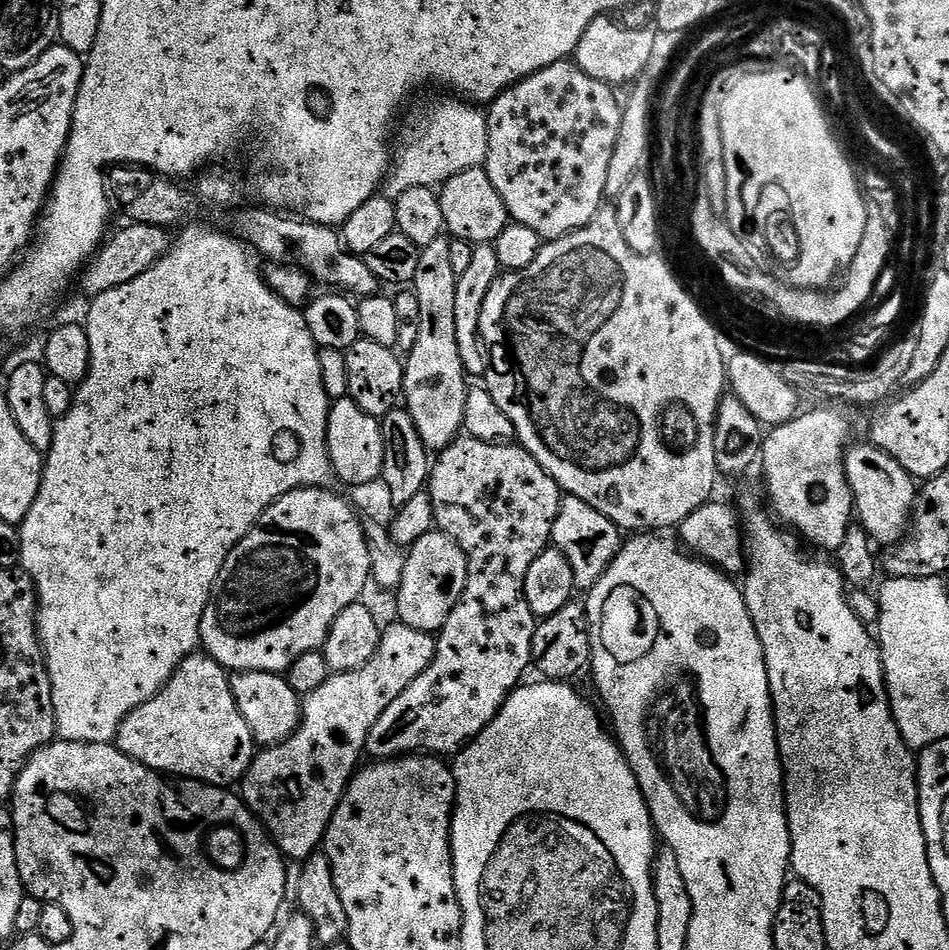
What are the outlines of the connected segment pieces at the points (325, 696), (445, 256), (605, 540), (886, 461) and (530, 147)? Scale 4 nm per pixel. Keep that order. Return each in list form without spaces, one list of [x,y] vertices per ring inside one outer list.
[[[393,622],[389,628],[387,625],[380,633],[380,645],[374,658],[370,658],[366,666],[329,676],[318,690],[303,697],[300,725],[292,731],[292,736],[280,744],[257,751],[252,757],[252,765],[242,781],[242,799],[289,861],[303,862],[323,845],[334,810],[340,805],[340,799],[361,763],[360,755],[365,755],[374,722],[378,722],[378,718],[382,718],[382,710],[386,710],[386,706],[390,706],[390,702],[394,702],[394,698],[398,698],[398,694],[402,694],[402,690],[406,690],[406,686],[410,686],[410,682],[414,682],[414,678],[418,678],[430,662],[434,662],[435,653],[436,636],[433,633],[414,630],[414,626],[399,622]]]
[[[447,235],[434,238],[430,246],[420,249],[418,258],[418,274],[414,274],[410,288],[418,298],[418,342],[406,354],[404,360],[404,399],[408,413],[414,418],[414,426],[418,426],[418,434],[422,434],[422,442],[429,450],[444,448],[461,435],[464,426],[464,399],[470,384],[462,366],[462,358],[458,354],[458,329],[454,327],[454,301],[458,282],[450,259],[452,240]]]
[[[565,495],[560,501],[558,518],[554,518],[551,547],[556,548],[570,562],[570,570],[574,570],[574,586],[586,594],[606,574],[610,562],[620,553],[622,529],[606,514],[594,510],[590,502],[582,502],[582,498]]]
[[[870,442],[847,449],[844,469],[848,475],[848,485],[852,491],[852,503],[858,523],[867,530],[877,545],[895,546],[904,539],[916,506],[918,484],[905,468],[898,466],[890,454]]]
[[[561,62],[546,66],[542,70],[530,74],[525,80],[510,85],[499,98],[492,101],[487,109],[488,156],[485,158],[482,167],[487,172],[490,182],[494,182],[494,190],[498,190],[498,195],[501,196],[509,217],[515,223],[530,226],[530,230],[534,230],[534,234],[538,234],[541,241],[557,240],[574,230],[585,228],[594,218],[594,214],[598,214],[598,210],[605,203],[606,173],[610,171],[610,158],[614,158],[614,146],[618,142],[622,111],[621,101],[616,101],[616,96],[612,92],[615,92],[613,85],[603,84],[594,78],[590,78],[590,74],[583,72],[575,62]]]

